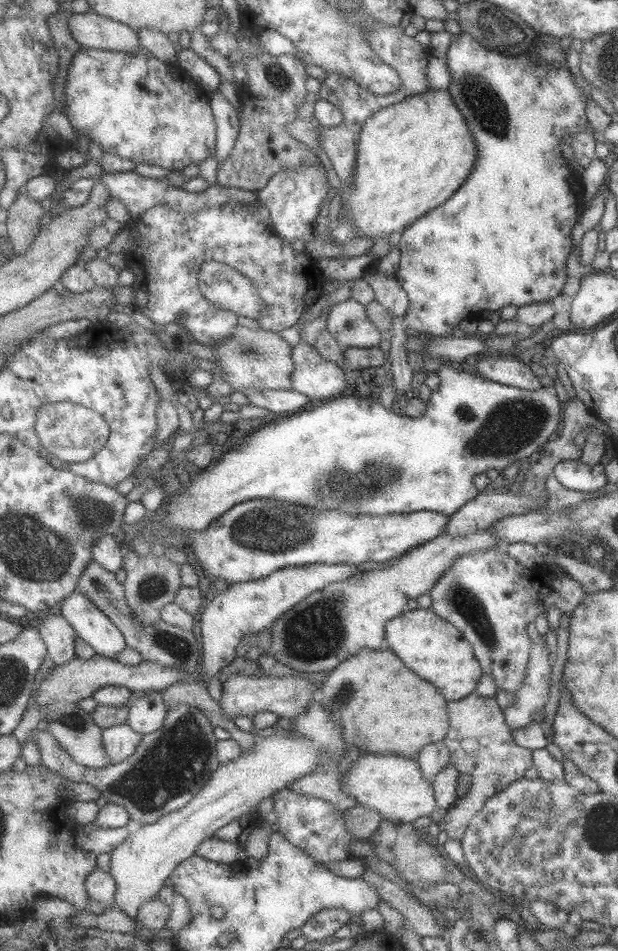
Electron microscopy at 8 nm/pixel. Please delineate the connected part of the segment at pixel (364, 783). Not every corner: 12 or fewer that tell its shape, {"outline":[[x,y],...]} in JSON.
{"outline":[[363,754],[342,778],[358,805],[413,823],[438,809],[417,759]]}

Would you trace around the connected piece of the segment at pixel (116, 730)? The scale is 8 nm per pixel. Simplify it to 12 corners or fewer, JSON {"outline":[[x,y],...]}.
{"outline":[[128,723],[104,730],[111,764],[138,750],[145,735]]}

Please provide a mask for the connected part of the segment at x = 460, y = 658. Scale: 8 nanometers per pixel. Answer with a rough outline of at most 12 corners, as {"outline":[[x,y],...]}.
{"outline":[[431,608],[386,624],[388,648],[448,702],[483,668],[465,633]]}

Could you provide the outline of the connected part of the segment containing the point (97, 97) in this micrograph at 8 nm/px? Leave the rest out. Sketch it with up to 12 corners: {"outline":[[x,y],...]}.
{"outline":[[83,46],[61,112],[136,163],[215,157],[211,93],[179,63]]}

